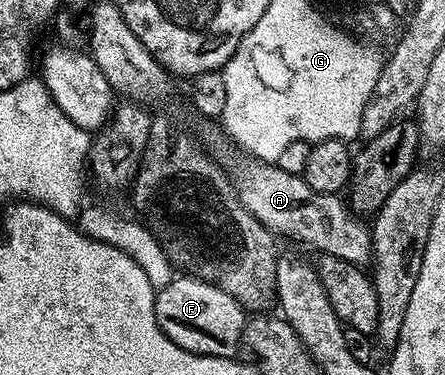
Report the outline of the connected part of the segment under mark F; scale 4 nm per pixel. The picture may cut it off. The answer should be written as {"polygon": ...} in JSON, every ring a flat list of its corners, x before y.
{"polygon":[[186,273,173,277,169,285,156,290,155,312,163,332,174,343,181,345,181,349,192,351,194,355,212,355,222,359,240,354,248,316,244,307,229,297,229,293,217,289,217,285]]}

